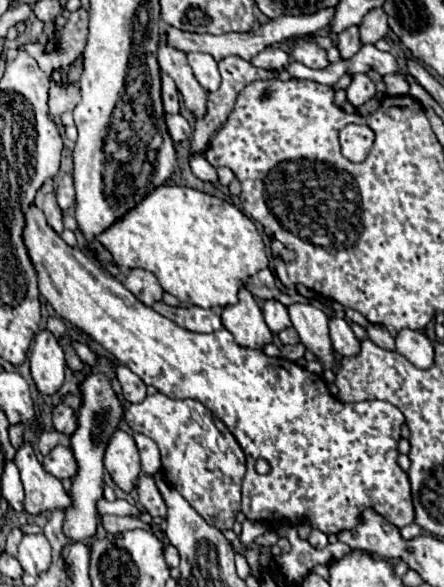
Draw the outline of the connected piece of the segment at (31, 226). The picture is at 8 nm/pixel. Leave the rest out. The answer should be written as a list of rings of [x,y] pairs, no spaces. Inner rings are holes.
[[[35,206],[27,212],[23,240],[39,276],[39,290],[61,318],[89,334],[123,366],[133,370],[147,386],[155,386],[169,398],[199,400],[225,422],[247,456],[241,504],[247,518],[257,522],[267,520],[269,524],[281,522],[281,518],[291,524],[299,524],[309,518],[321,532],[337,534],[353,528],[359,522],[361,510],[371,506],[397,528],[413,522],[409,478],[397,466],[397,442],[405,418],[391,402],[341,402],[331,396],[321,376],[287,358],[269,358],[261,350],[239,346],[225,328],[211,334],[197,334],[177,326],[153,308],[143,306],[115,276],[107,276],[93,258],[85,256],[79,248],[67,246]],[[259,458],[265,458],[271,466],[271,472],[265,476],[255,472],[255,462]]]

